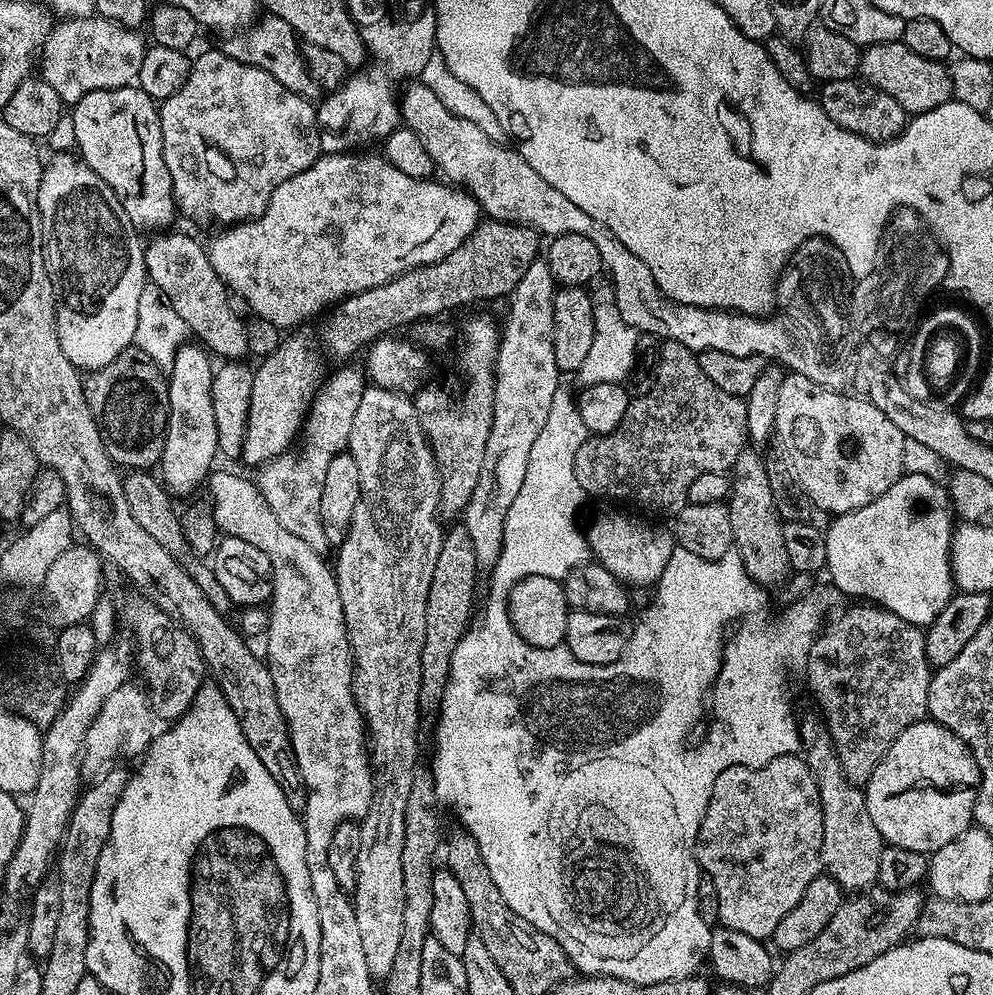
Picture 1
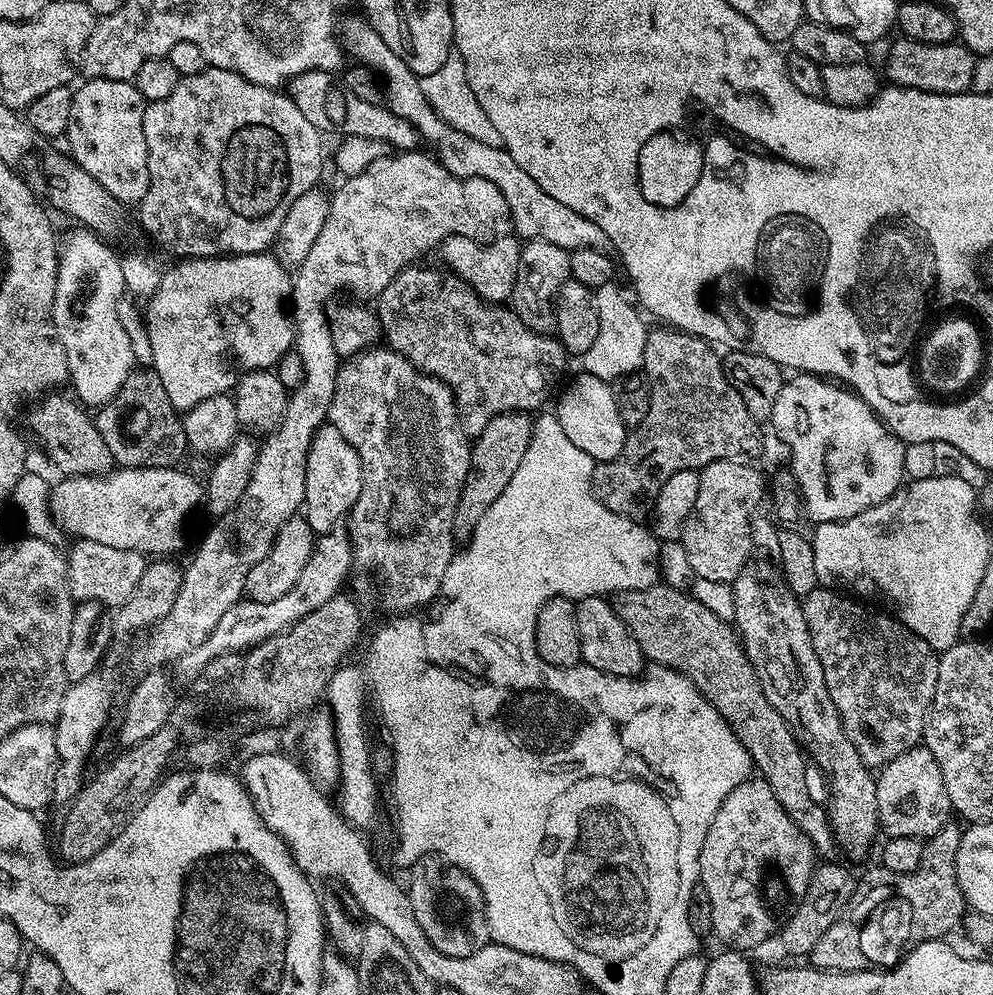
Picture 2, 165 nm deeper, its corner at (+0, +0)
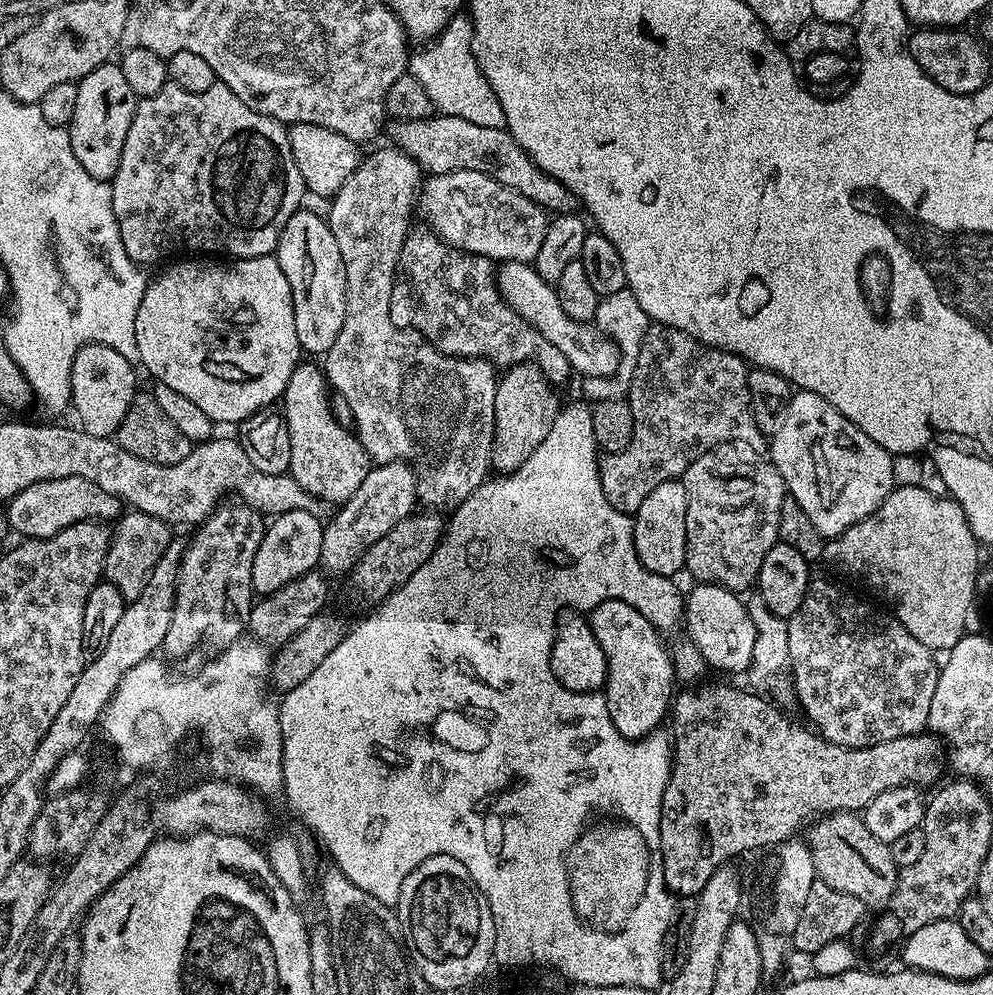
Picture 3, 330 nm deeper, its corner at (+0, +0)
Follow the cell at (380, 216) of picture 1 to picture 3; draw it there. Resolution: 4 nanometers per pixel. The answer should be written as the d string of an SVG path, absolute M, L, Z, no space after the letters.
M503 261L496 268L496 289L519 316L526 318L530 326L540 331L542 338L546 338L546 342L554 342L554 347L562 350L562 354L566 354L573 373L581 377L606 378L615 375L618 371L620 352L615 343L604 335L595 323L583 324L570 318L570 314L562 310L562 302L558 302L555 287L544 281L531 263Z

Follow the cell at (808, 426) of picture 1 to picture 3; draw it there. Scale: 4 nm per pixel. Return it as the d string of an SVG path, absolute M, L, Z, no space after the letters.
M797 391L788 404L786 414L782 418L782 426L770 437L770 459L778 474L784 480L787 495L806 510L810 522L818 526L818 530L826 538L841 536L850 526L862 522L887 498L897 483L896 472L892 469L893 453L888 452L878 442L874 442L850 418L846 418L826 398L817 392Z

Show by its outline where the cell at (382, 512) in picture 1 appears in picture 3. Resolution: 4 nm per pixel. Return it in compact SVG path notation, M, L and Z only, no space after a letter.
M387 146L388 148L380 148L377 152L372 152L363 157L360 167L354 170L354 174L350 174L350 178L346 178L346 182L342 182L342 186L336 191L335 196L331 197L330 203L332 204L326 211L326 219L330 230L334 234L334 242L338 242L338 250L342 254L342 262L346 266L346 318L342 322L342 330L338 332L338 338L334 340L334 346L330 346L330 350L323 353L322 356L322 367L324 369L324 375L331 387L335 391L340 392L346 398L346 402L350 402L350 410L354 410L354 422L356 423L356 431L354 433L357 440L360 441L360 445L366 450L369 461L373 465L377 464L390 464L395 460L402 460L406 464L412 465L412 471L416 474L416 499L425 509L428 510L455 510L462 501L466 498L470 498L470 494L474 494L474 490L478 490L478 486L482 486L484 481L489 479L490 476L490 463L492 461L492 439L494 438L494 394L496 393L496 382L498 379L498 372L493 365L489 364L486 360L477 360L475 358L469 358L466 356L447 356L444 352L439 352L438 349L433 346L427 338L422 334L418 334L414 330L409 328L399 328L394 326L394 322L390 322L390 310L388 309L388 303L390 302L390 294L392 293L392 287L394 286L394 278L396 277L396 259L400 256L400 252L404 249L404 239L408 237L410 231L410 225L408 223L412 220L412 212L414 216L414 209L418 204L418 193L422 183L422 170L414 162L414 158L410 158L405 152L400 152L395 146Z

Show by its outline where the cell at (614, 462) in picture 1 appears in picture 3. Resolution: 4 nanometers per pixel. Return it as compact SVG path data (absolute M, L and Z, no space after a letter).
M653 323L642 338L637 366L626 399L634 414L634 438L621 452L609 452L600 460L602 494L616 511L635 514L654 486L667 480L678 480L702 454L720 444L739 442L760 450L766 438L754 422L748 389L749 365L740 356L721 348L711 348L677 328Z

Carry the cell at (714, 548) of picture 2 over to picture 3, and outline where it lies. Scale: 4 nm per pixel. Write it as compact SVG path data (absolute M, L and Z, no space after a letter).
M733 442L711 448L683 474L686 486L686 558L684 568L701 584L717 584L737 594L744 594L755 585L762 558L780 540L780 515L786 498L784 480L771 459L760 457L749 444Z

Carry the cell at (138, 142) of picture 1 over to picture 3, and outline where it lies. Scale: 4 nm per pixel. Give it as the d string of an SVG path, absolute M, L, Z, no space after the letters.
M116 62L99 64L90 70L90 74L86 74L76 84L76 89L78 103L74 109L74 118L67 127L74 158L78 158L81 172L99 180L111 181L119 168L122 146L126 146L126 130L130 130L138 97L134 90L130 90L130 86L126 86L126 77Z

